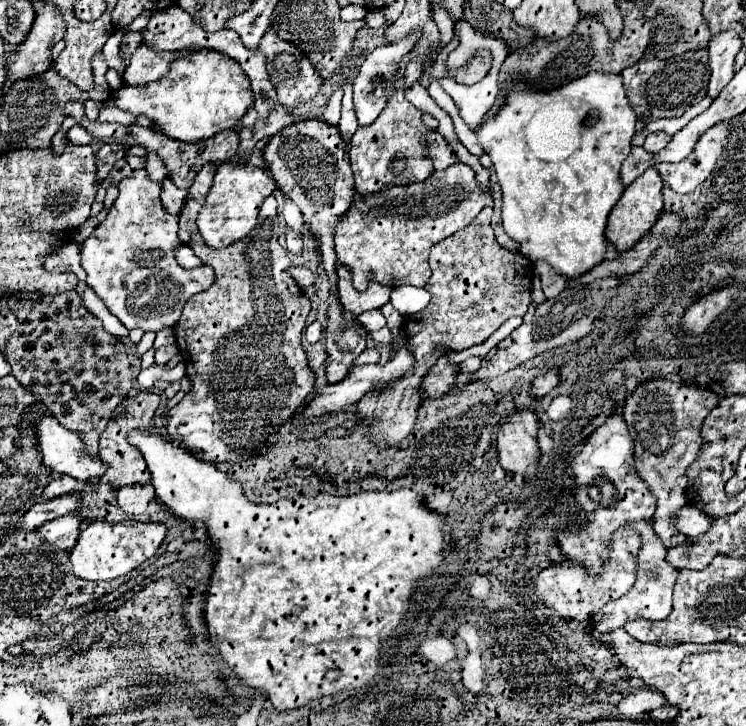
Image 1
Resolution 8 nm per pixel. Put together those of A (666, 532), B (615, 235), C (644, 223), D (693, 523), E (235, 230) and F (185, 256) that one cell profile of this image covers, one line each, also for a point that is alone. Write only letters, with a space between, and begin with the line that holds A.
A
B C
D
E
F

